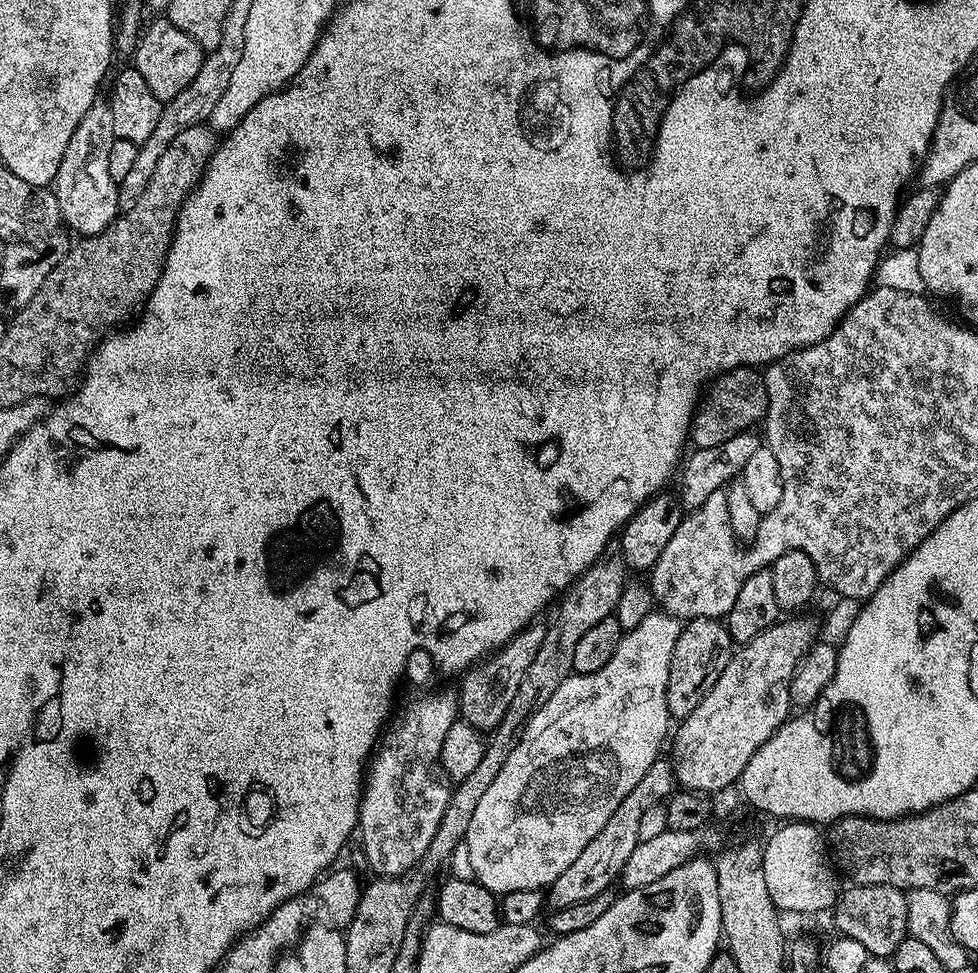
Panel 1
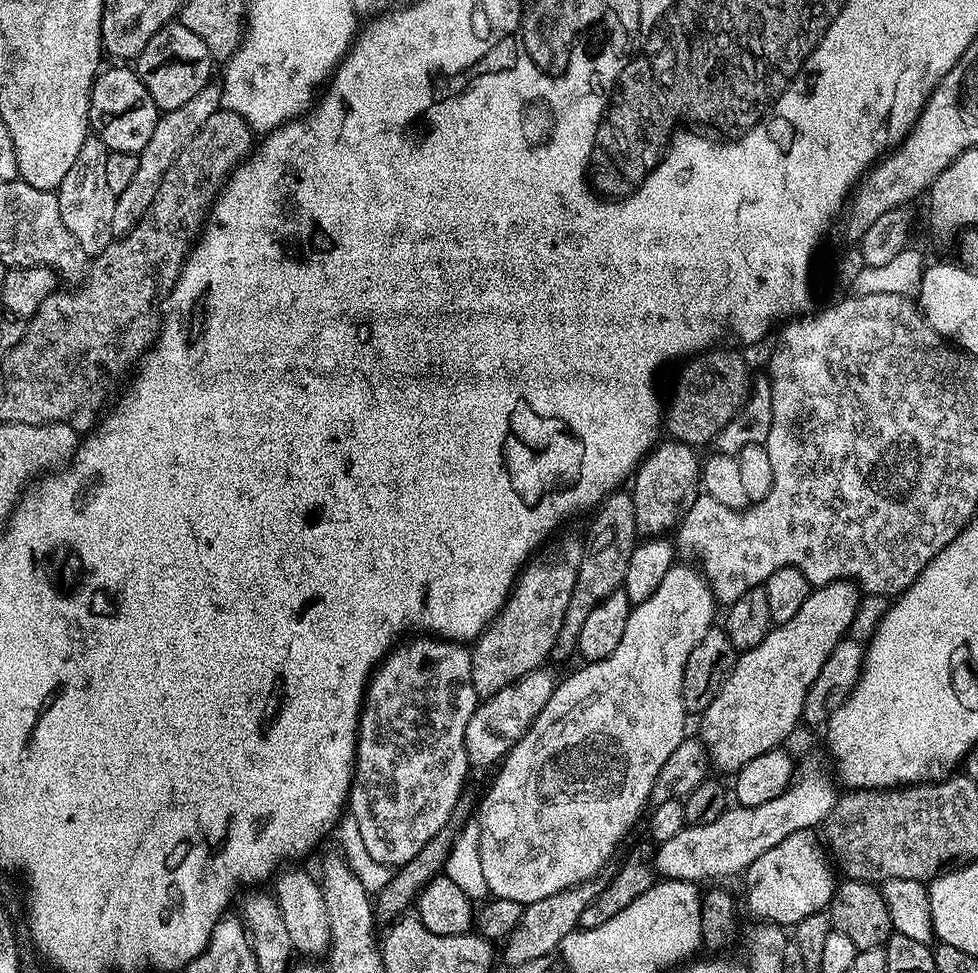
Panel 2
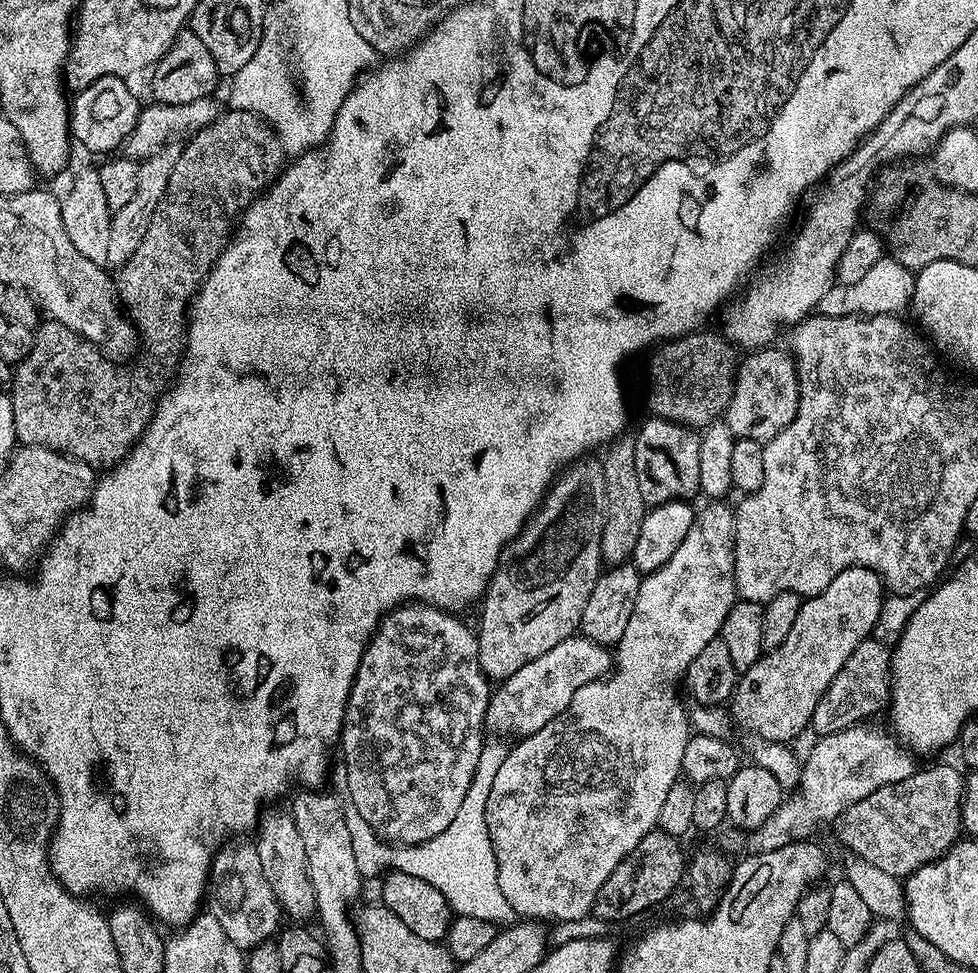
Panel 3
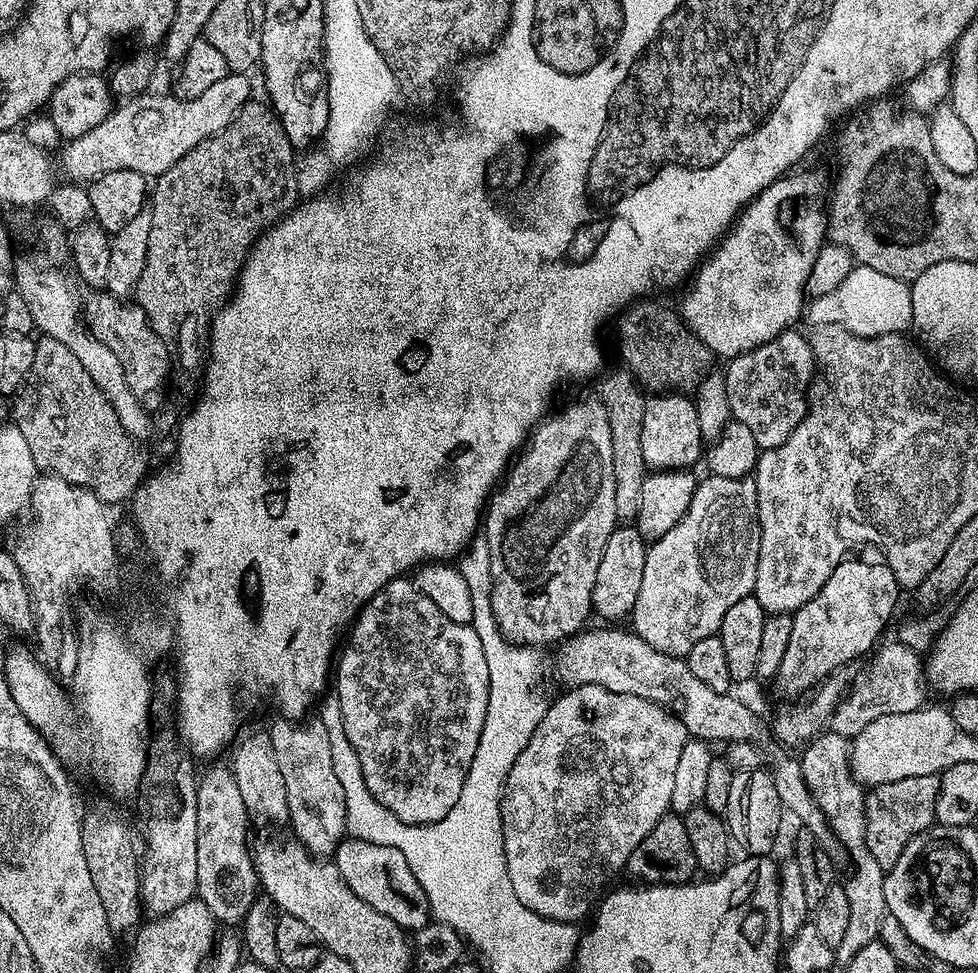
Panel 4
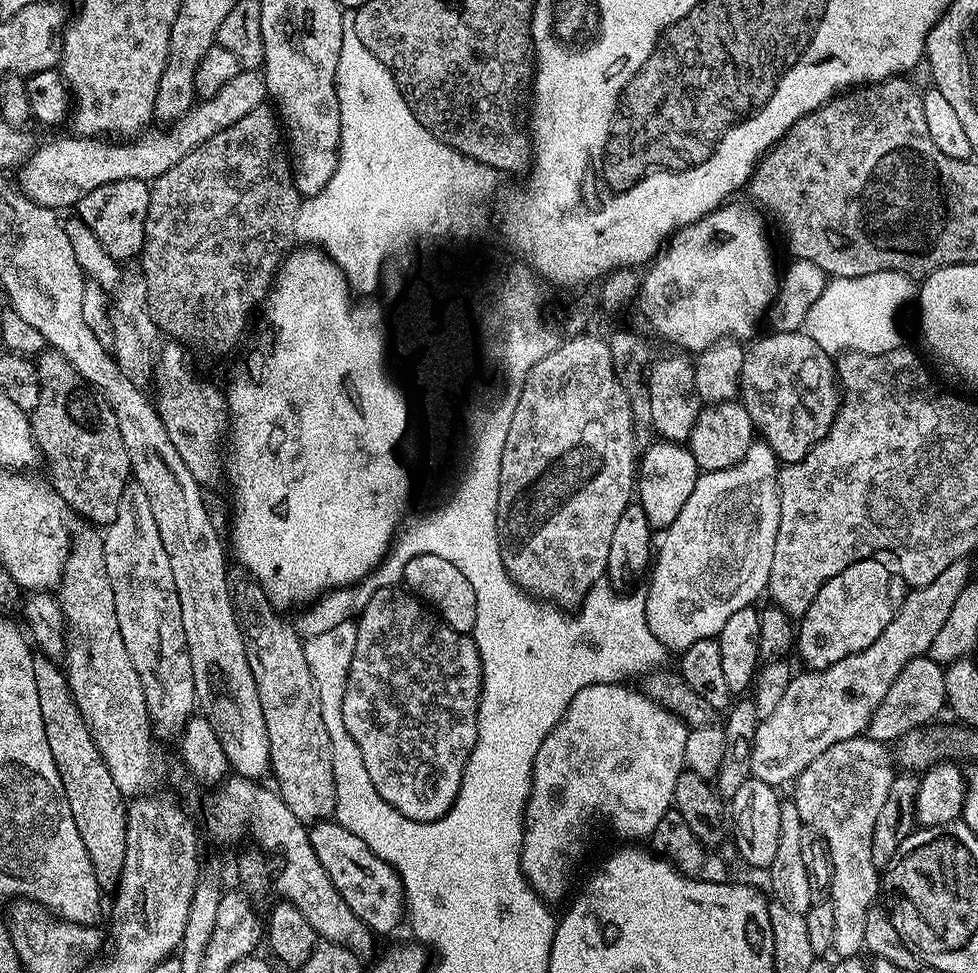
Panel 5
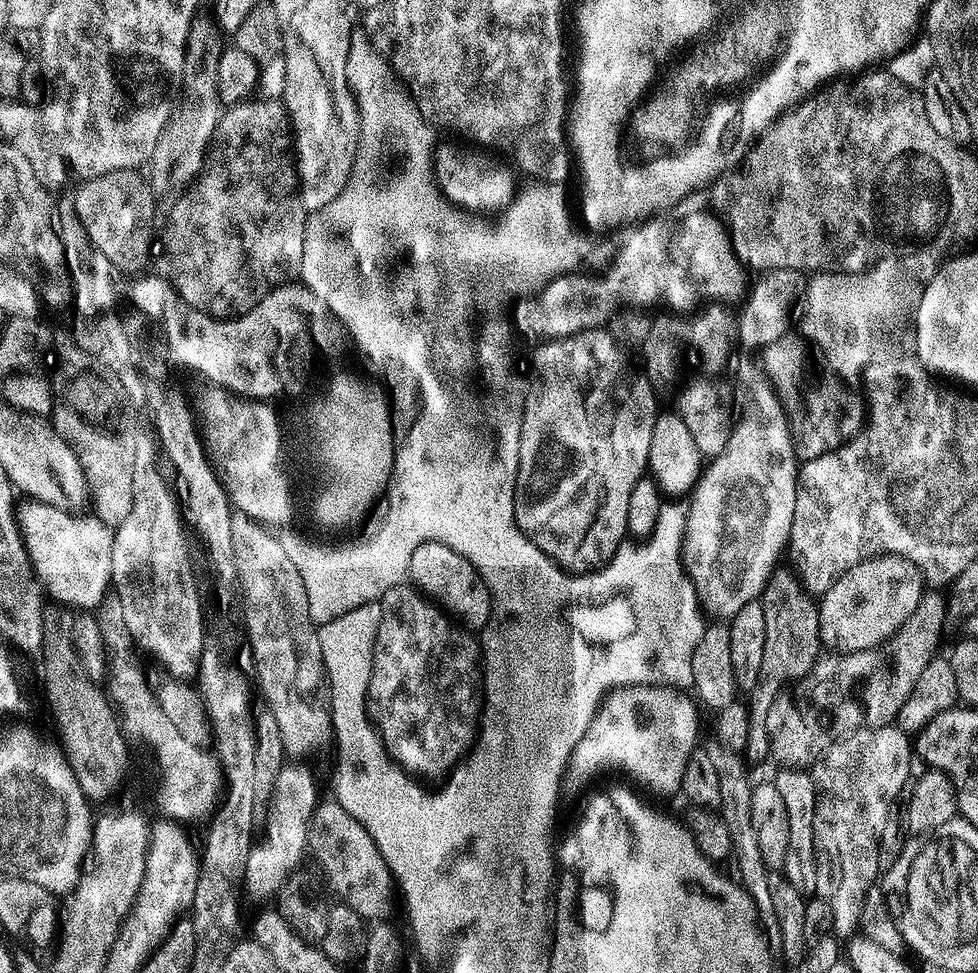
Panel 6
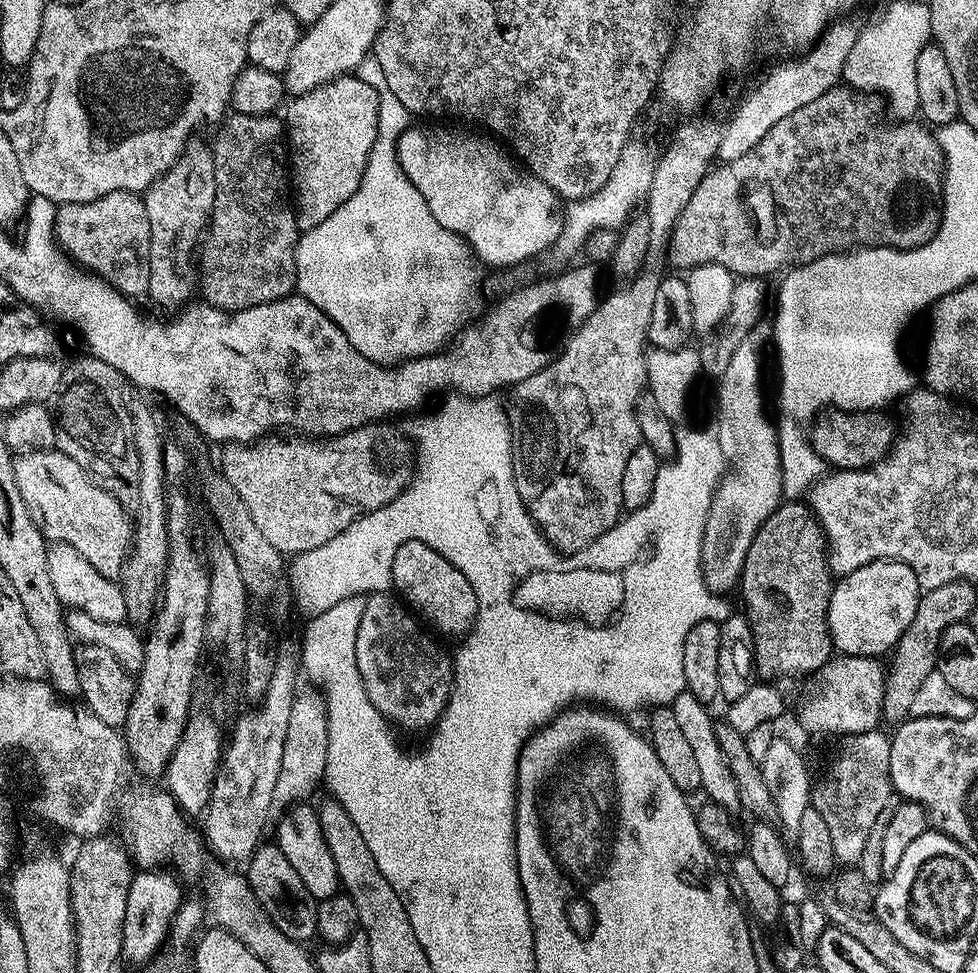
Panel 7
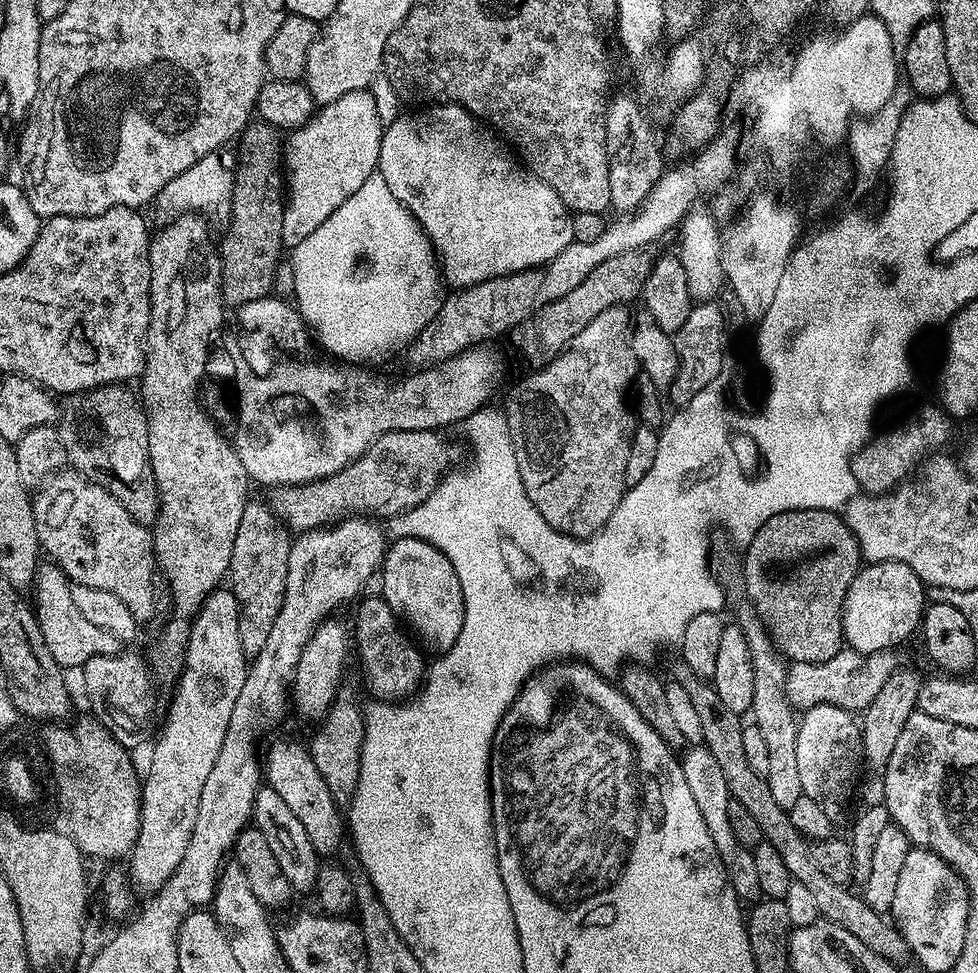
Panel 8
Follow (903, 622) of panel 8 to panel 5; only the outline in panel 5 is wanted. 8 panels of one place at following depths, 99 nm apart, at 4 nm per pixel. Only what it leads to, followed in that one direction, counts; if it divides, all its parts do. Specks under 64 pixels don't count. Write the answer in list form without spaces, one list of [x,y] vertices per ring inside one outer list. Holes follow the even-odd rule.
[[[876,559],[855,560],[834,574],[834,578],[824,583],[814,602],[810,602],[803,616],[799,617],[794,644],[797,649],[800,647],[805,669],[830,667],[848,655],[866,650],[866,646],[873,644],[878,634],[890,626],[894,614],[898,614],[906,595],[904,577],[899,571],[892,569],[891,572]]]

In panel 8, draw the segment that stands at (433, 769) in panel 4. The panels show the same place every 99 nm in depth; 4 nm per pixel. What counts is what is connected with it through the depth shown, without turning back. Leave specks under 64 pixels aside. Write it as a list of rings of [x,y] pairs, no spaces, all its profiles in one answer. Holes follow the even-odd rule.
[[[365,595],[359,601],[359,604],[361,603],[360,609],[356,612],[354,648],[355,651],[356,648],[360,651],[360,664],[364,667],[364,676],[368,679],[368,688],[376,695],[373,697],[377,701],[407,701],[409,698],[415,697],[425,683],[425,653],[417,647],[413,637],[402,627],[401,621],[392,611],[392,607],[384,601],[383,595],[367,596]],[[411,639],[414,645],[412,645]]]

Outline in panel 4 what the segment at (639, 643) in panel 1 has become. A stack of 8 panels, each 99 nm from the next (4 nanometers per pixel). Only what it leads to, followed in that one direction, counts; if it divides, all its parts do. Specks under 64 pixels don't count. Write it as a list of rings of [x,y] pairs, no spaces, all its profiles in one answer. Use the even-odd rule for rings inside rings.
[[[711,474],[705,475],[697,483],[694,490],[694,498],[690,498],[690,506],[686,514],[670,530],[670,534],[662,534],[662,538],[651,541],[648,553],[646,554],[646,567],[642,569],[642,590],[638,590],[638,602],[634,606],[630,617],[631,627],[634,632],[644,639],[654,648],[654,650],[664,651],[668,655],[687,657],[690,650],[694,650],[697,642],[702,642],[702,638],[710,638],[717,635],[722,626],[726,610],[730,606],[753,595],[756,590],[756,575],[758,574],[758,554],[760,553],[760,521],[758,520],[758,494],[756,493],[756,481],[752,476],[743,476],[742,478],[722,478]],[[587,684],[581,688],[570,688],[563,694],[565,696],[560,696],[557,700],[553,699],[549,703],[545,716],[538,722],[530,742],[526,742],[526,748],[522,750],[522,754],[518,754],[508,775],[504,799],[500,802],[500,817],[506,870],[510,874],[510,883],[514,885],[514,894],[518,894],[518,902],[534,910],[534,914],[542,914],[548,920],[576,924],[584,915],[587,917],[593,911],[594,905],[605,891],[604,883],[616,871],[620,872],[625,867],[630,854],[634,853],[634,848],[651,833],[655,824],[670,812],[670,794],[674,787],[678,757],[682,755],[684,744],[690,737],[686,726],[678,717],[646,698],[634,698],[634,694],[618,694],[593,684]]]

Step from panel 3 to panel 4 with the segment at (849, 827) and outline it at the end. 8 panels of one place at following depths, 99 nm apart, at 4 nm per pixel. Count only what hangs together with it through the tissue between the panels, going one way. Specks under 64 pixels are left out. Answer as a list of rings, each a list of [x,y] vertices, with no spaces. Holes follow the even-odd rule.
[[[915,776],[898,778],[898,782],[886,782],[875,785],[865,795],[866,810],[866,846],[874,854],[874,862],[886,870],[898,862],[904,847],[910,838],[921,836],[937,823],[936,803],[940,793],[940,778],[935,776]]]

